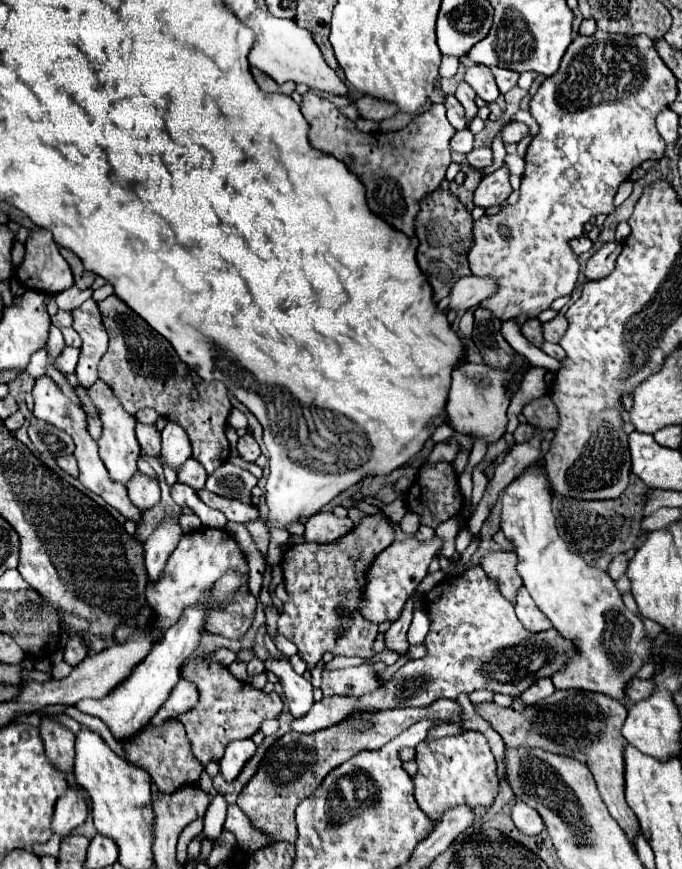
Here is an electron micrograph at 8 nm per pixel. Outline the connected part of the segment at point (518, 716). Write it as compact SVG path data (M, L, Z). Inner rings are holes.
M556 690L552 696L542 700L538 706L524 706L520 698L512 702L508 708L500 708L494 702L486 702L476 706L478 714L486 718L494 730L500 732L504 742L510 748L542 748L546 752L564 754L570 758L576 758L578 762L586 764L596 780L596 786L602 794L602 800L606 802L610 814L618 820L618 824L624 828L626 836L632 840L638 832L638 820L630 806L624 800L624 738L622 738L622 724L626 720L626 706L610 698L606 694L588 692L588 690ZM576 736L598 736L590 738L586 744L576 742Z

